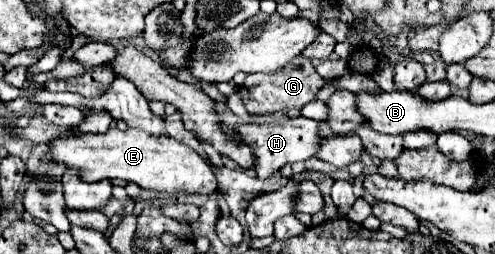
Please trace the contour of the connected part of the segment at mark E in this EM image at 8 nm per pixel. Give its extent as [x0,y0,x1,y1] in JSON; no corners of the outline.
[50,128,216,194]

